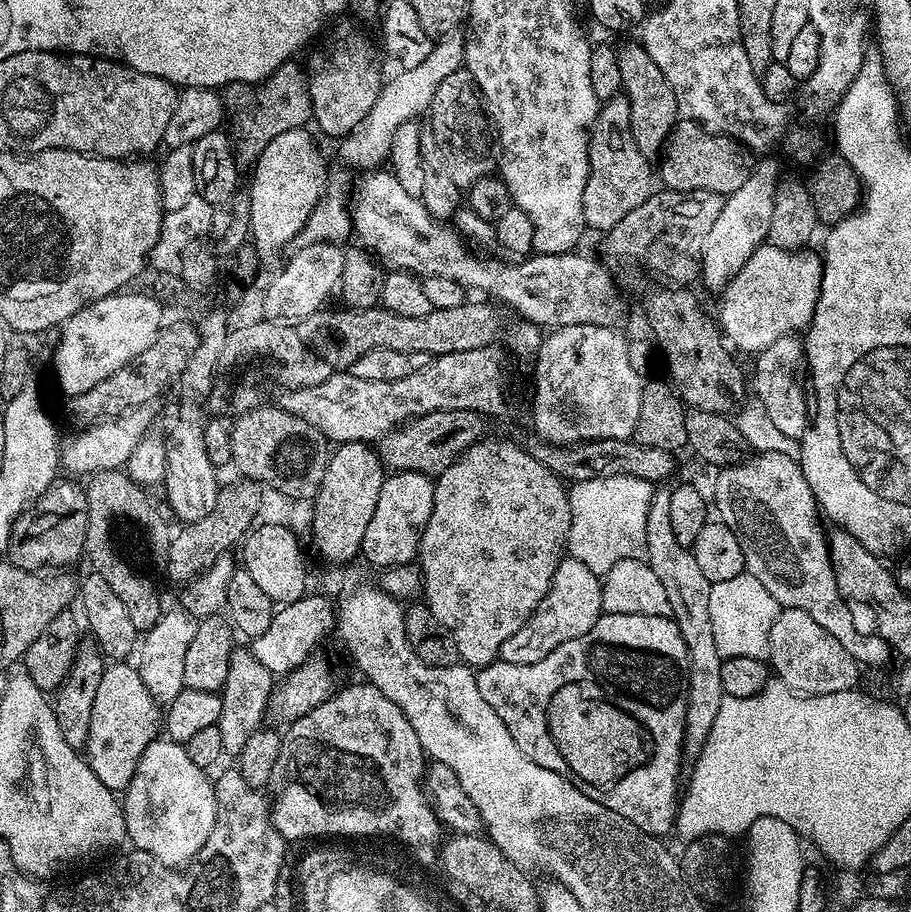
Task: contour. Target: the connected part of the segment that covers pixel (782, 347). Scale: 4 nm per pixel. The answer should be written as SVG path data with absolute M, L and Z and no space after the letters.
M793 334L778 338L778 342L770 342L766 350L759 352L755 360L755 399L766 406L766 414L770 414L774 426L778 426L782 434L800 440L810 427L810 396L806 391L806 357L801 337Z

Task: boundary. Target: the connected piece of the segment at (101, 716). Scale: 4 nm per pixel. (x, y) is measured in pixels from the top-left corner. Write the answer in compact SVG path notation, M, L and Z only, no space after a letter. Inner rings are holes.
M112 662L98 682L98 694L94 698L94 710L90 710L90 732L86 745L86 759L98 778L108 788L127 788L134 770L152 741L162 732L161 705L146 690L139 671L128 662Z

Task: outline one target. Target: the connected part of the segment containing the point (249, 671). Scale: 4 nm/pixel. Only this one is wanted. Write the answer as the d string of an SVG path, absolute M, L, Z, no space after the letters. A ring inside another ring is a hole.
M233 647L230 658L230 670L226 670L226 682L220 692L222 698L222 714L216 725L222 730L222 746L224 756L239 757L242 746L265 723L264 716L268 712L268 701L274 696L274 674L262 666L247 647Z

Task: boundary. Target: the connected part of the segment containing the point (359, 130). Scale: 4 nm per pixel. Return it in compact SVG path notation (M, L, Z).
M463 37L446 38L441 43L439 41L433 45L421 65L401 69L390 82L385 81L366 118L339 141L341 158L363 170L381 167L387 161L397 127L417 119L423 111L425 113L431 107L442 79L463 67L464 41Z

